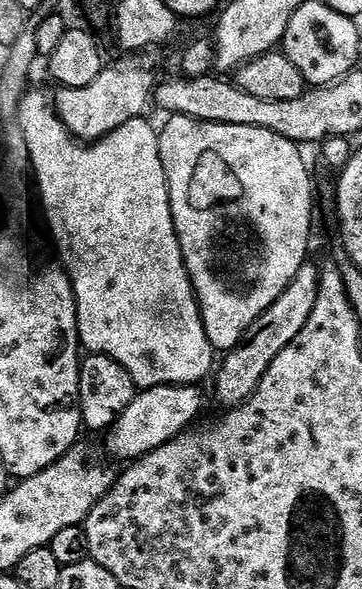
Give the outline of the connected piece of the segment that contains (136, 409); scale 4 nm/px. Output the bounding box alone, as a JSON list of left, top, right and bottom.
[107,384,204,462]

